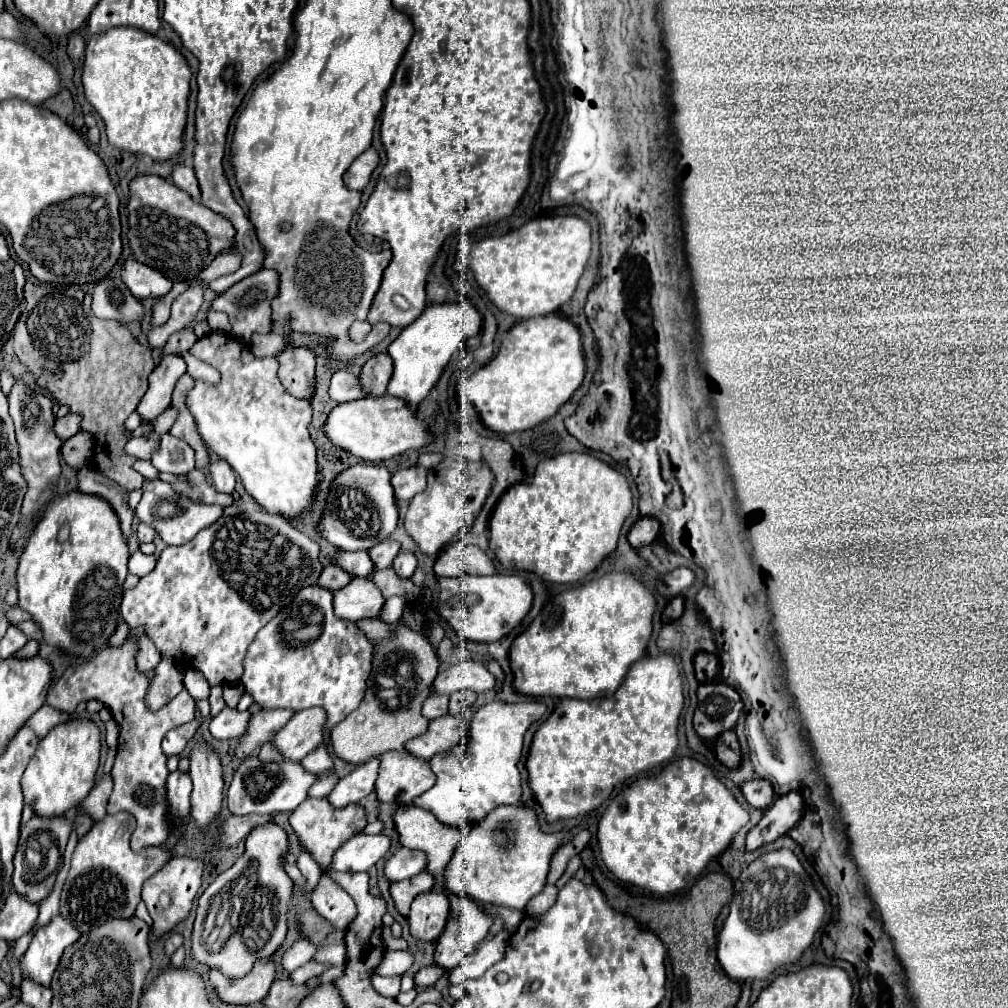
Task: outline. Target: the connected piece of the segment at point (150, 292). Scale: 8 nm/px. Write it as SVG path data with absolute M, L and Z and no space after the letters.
M127 259L121 271L123 283L137 299L159 299L171 291L171 281L135 259Z

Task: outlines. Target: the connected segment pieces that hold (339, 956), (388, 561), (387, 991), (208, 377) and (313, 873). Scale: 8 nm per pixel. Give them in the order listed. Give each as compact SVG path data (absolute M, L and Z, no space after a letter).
M339 943L339 945L327 945L327 947L321 947L321 949L319 949L319 955L315 955L315 961L321 961L321 963L333 963L333 965L345 965L345 961L347 961L345 945Z
M387 539L387 541L379 543L379 547L373 547L369 551L369 557L377 569L387 569L393 565L393 559L399 555L399 551L401 551L401 545L397 541Z
M373 975L371 977L373 989L379 991L385 997L397 997L399 995L399 983L401 977L381 977L381 975Z
M189 351L181 353L181 357L185 359L187 363L187 373L195 379L195 381L203 381L203 383L211 383L211 385L216 385L220 380L220 374L216 369L213 369L211 365L195 359Z
M301 849L301 853L299 853L299 859L297 859L297 867L299 867L299 871L301 871L301 875L307 879L307 891L305 891L305 895L309 895L313 889L315 889L315 883L319 881L319 875L323 873L321 869L319 869L319 865L317 865L317 861L305 851L305 849Z

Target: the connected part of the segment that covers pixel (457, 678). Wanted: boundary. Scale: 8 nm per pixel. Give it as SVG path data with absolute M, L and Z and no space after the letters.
M461 661L447 669L441 669L437 679L433 681L433 689L443 695L451 695L461 689L471 689L475 693L491 691L495 687L495 677L483 663L477 661Z

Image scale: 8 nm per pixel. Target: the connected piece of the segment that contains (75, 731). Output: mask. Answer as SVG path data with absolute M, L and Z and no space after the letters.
M71 719L53 727L41 739L35 755L31 757L23 773L21 785L25 803L31 805L37 815L43 817L63 815L67 809L77 807L95 785L99 753L101 753L101 733L93 721Z

